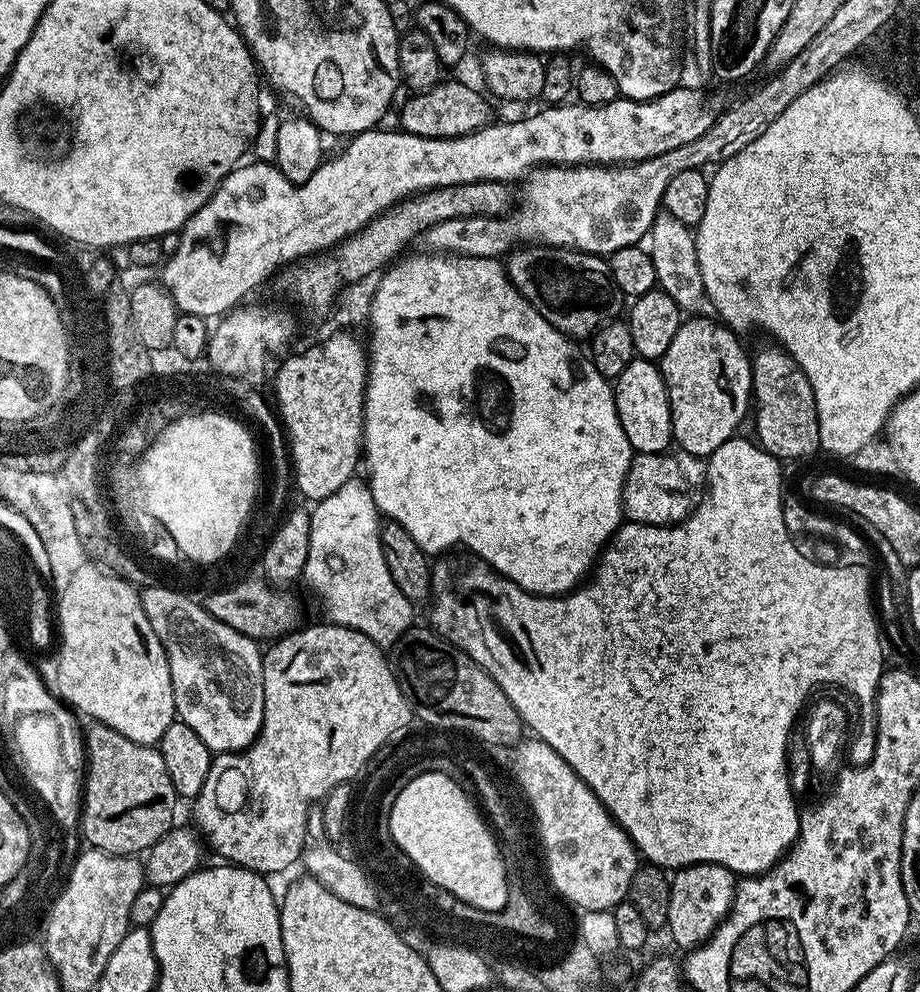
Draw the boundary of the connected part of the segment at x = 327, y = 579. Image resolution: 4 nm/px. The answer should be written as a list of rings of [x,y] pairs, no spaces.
[[[355,476],[311,509],[310,550],[303,583],[322,600],[331,623],[358,629],[385,650],[413,627],[413,601],[395,585],[383,557],[382,518],[367,481]]]

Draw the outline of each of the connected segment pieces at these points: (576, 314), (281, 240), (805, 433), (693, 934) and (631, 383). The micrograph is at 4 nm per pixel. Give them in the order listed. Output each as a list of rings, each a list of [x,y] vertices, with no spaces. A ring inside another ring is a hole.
[[[547,244],[516,246],[507,253],[506,271],[512,285],[537,308],[542,318],[546,318],[546,322],[553,324],[561,334],[569,338],[595,336],[598,329],[613,323],[619,317],[616,315],[620,311],[621,315],[626,308],[625,297],[612,281],[607,259],[595,252],[580,252],[577,248],[553,248]]]
[[[677,86],[671,88],[666,94],[662,94],[657,100],[630,100],[621,98],[610,102],[606,106],[598,106],[591,108],[588,104],[573,102],[573,104],[560,104],[557,108],[544,108],[541,112],[536,112],[533,116],[528,116],[525,120],[512,120],[509,124],[499,124],[493,122],[487,124],[482,130],[471,132],[465,136],[455,136],[453,140],[443,140],[442,138],[426,138],[425,136],[415,136],[403,130],[395,130],[396,132],[383,132],[383,127],[377,126],[368,128],[364,132],[357,132],[351,137],[350,142],[333,160],[325,159],[318,166],[314,174],[310,175],[310,179],[297,187],[294,182],[279,171],[275,163],[259,163],[249,162],[241,163],[239,166],[233,167],[228,173],[228,177],[217,186],[211,198],[198,209],[188,219],[184,227],[179,229],[180,241],[178,242],[178,250],[172,256],[167,257],[163,261],[164,277],[162,283],[165,288],[171,292],[174,302],[181,313],[186,315],[198,315],[205,318],[223,317],[225,314],[233,311],[241,303],[243,296],[248,296],[263,280],[268,280],[277,275],[285,266],[295,264],[309,256],[314,256],[322,252],[329,251],[341,244],[347,236],[352,236],[355,232],[362,231],[371,220],[380,216],[388,208],[392,208],[395,204],[402,200],[415,196],[418,192],[429,192],[432,188],[445,188],[446,186],[454,186],[455,184],[469,184],[470,182],[482,182],[483,180],[503,180],[505,182],[519,181],[521,178],[527,177],[533,168],[541,166],[551,166],[553,164],[603,164],[605,166],[619,166],[622,164],[634,164],[637,160],[652,160],[658,154],[666,154],[666,150],[678,150],[678,146],[686,146],[686,142],[694,142],[694,138],[702,138],[702,134],[706,134],[706,130],[710,130],[710,126],[715,124],[718,115],[718,107],[704,92],[695,92],[692,88],[683,88]]]
[[[768,342],[765,348],[760,348],[751,357],[752,361],[752,399],[754,401],[754,416],[756,412],[756,436],[761,448],[765,448],[771,456],[781,462],[787,460],[804,460],[817,451],[821,451],[820,415],[816,405],[816,390],[810,386],[808,376],[794,362],[790,353],[785,352],[779,344]]]
[[[688,864],[671,877],[670,914],[666,932],[683,950],[699,948],[712,937],[716,927],[726,919],[738,883],[737,873],[721,864]]]
[[[637,358],[626,366],[626,370],[614,382],[616,409],[626,430],[633,453],[658,454],[668,452],[673,447],[672,407],[668,397],[668,387],[664,375],[660,372],[659,363]],[[671,446],[671,447],[670,447]]]

